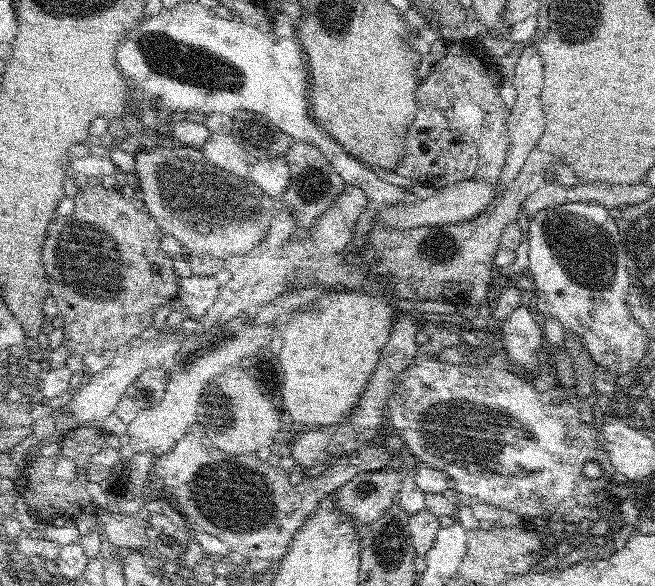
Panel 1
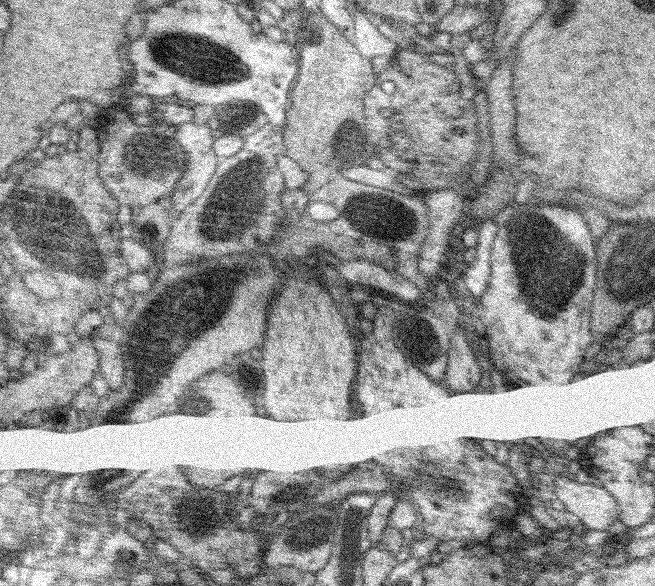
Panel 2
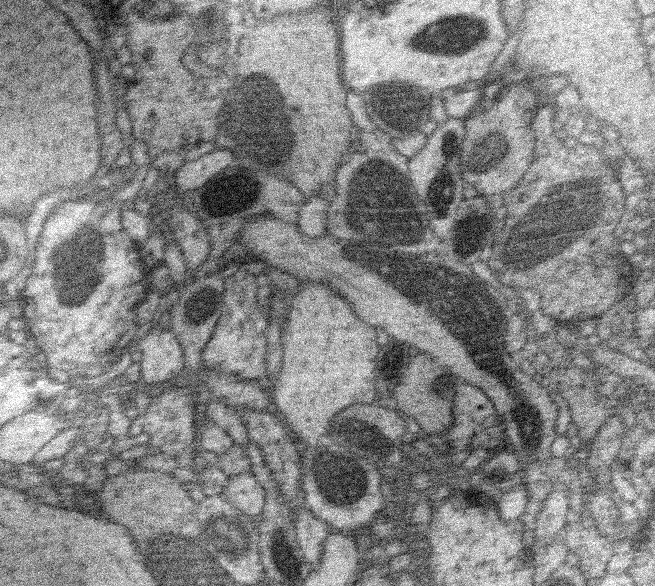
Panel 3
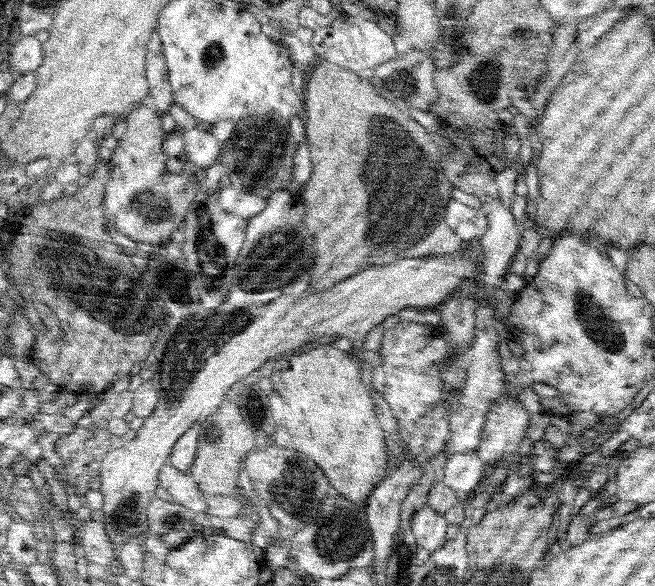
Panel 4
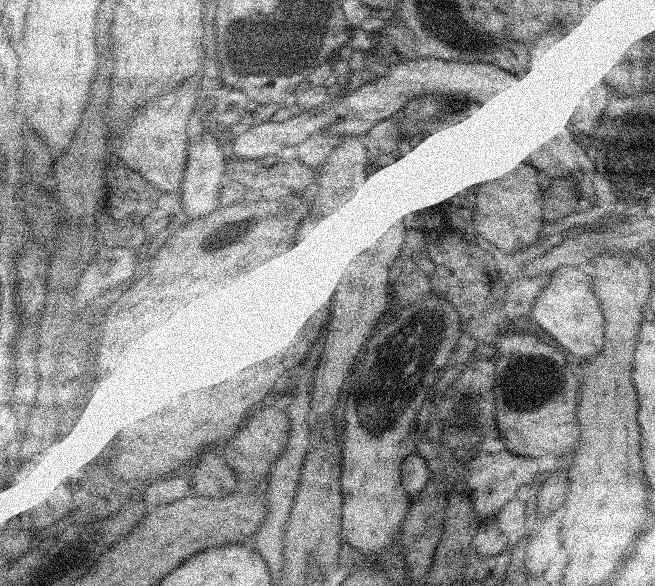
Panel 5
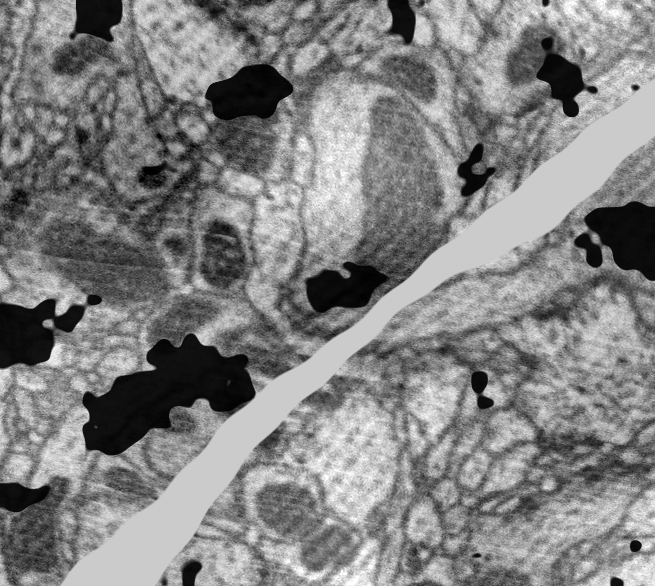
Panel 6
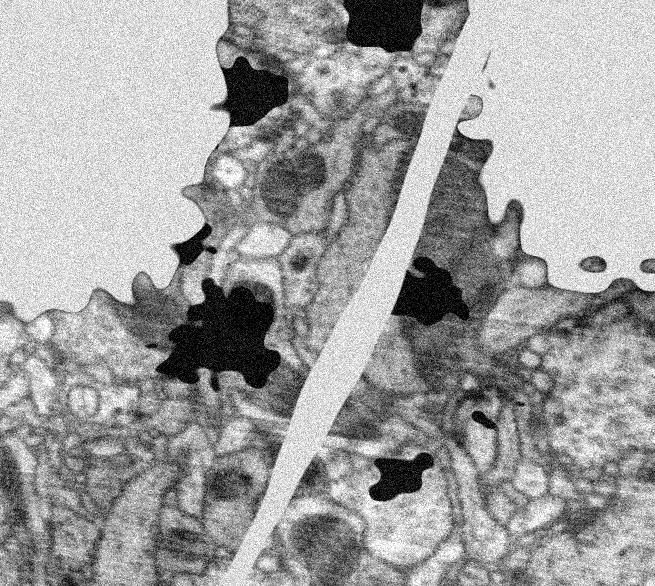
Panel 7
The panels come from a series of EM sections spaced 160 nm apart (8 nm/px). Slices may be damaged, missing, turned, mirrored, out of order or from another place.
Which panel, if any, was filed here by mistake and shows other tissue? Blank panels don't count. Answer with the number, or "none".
5

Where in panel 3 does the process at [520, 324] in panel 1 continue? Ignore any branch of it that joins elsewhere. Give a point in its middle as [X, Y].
[161, 359]

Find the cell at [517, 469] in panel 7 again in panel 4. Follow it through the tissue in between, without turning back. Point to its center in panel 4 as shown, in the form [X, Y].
[464, 472]

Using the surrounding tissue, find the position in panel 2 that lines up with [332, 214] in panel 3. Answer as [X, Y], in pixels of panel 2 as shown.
[280, 225]

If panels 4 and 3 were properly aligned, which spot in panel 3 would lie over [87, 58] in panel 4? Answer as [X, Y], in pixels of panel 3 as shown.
[594, 19]

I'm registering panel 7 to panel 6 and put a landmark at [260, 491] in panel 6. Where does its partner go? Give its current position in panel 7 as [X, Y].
[303, 521]

